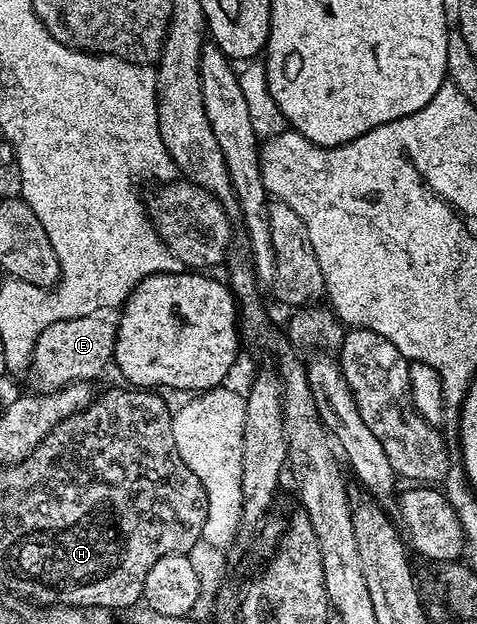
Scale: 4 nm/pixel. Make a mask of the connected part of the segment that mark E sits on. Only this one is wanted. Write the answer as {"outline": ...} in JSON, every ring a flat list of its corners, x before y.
{"outline":[[102,308,88,317,56,321,44,328,31,354,30,372,33,372,36,388,41,393,53,393,70,383,95,381,114,357,118,316,117,309]]}

